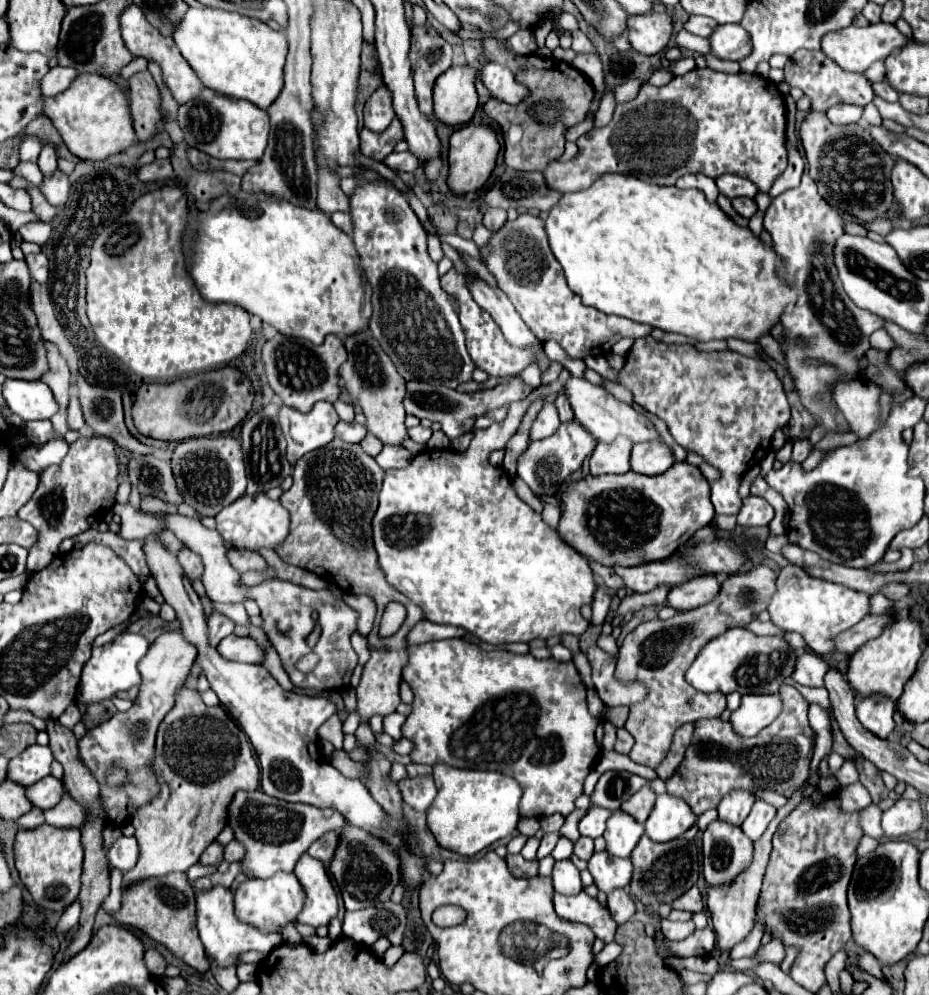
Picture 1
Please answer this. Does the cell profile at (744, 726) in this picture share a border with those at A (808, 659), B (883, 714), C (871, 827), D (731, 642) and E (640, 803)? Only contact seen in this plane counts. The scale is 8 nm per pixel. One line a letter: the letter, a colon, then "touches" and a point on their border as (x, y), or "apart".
A: apart
B: apart
C: apart
D: touches (759, 694)
E: apart

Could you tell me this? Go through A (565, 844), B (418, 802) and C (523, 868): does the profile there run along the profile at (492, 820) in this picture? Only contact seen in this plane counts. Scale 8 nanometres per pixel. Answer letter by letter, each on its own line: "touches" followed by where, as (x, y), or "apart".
A: apart
B: touches (436, 793)
C: apart

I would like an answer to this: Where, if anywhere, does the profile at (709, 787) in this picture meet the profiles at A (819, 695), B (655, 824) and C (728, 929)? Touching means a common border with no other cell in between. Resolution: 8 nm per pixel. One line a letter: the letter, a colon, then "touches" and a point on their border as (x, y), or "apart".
A: touches (799, 691)
B: touches (683, 800)
C: touches (797, 789)

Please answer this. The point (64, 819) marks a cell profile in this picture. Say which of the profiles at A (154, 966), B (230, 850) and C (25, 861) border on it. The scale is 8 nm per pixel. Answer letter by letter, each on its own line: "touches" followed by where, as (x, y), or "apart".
A: apart
B: apart
C: touches (61, 827)

